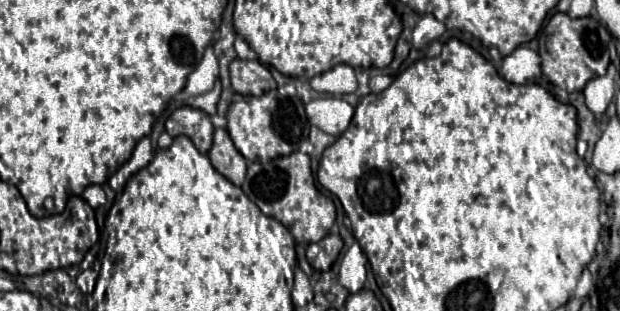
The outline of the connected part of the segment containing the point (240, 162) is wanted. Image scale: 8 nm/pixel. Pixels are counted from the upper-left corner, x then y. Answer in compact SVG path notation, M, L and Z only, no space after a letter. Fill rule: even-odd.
M225 128L215 130L213 148L209 152L209 160L219 174L223 174L235 186L241 186L247 172L247 160L237 152L231 142L231 136Z

